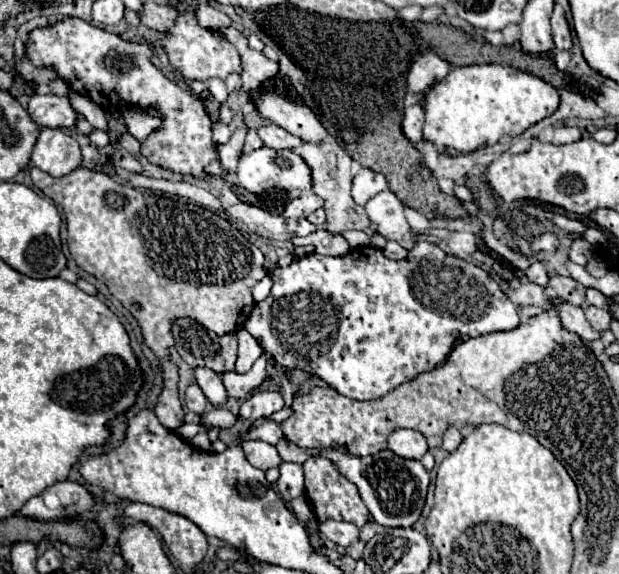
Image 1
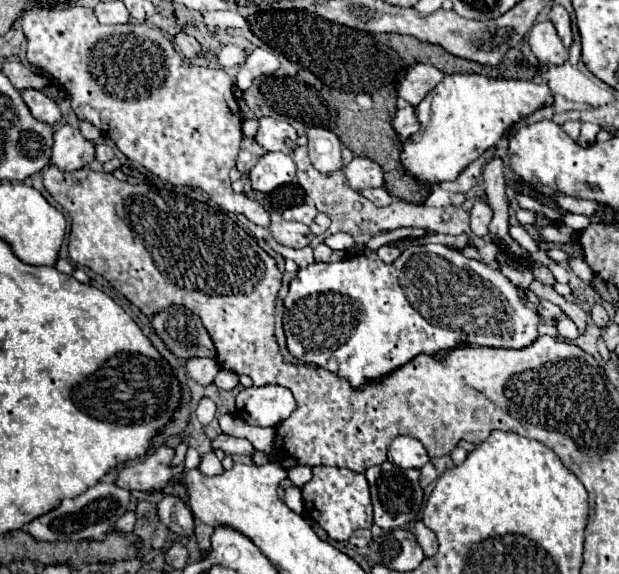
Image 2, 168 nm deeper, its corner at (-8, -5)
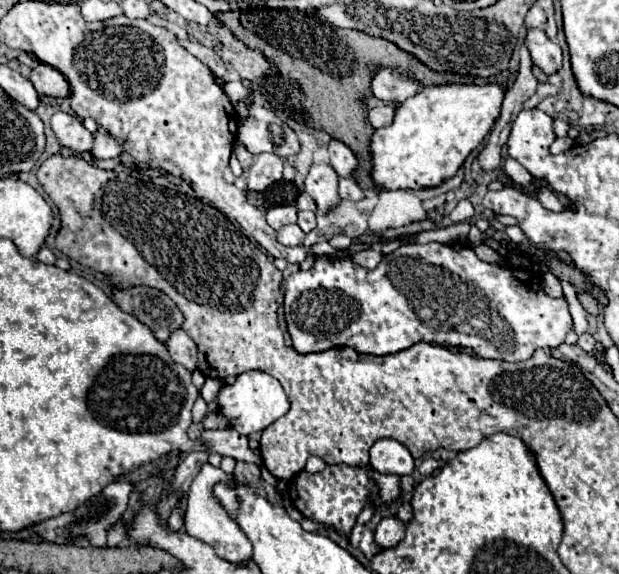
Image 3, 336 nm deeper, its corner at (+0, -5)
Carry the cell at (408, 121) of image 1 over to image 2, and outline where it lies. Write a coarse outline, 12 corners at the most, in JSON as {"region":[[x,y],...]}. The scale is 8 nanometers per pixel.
{"region":[[414,107],[398,109],[392,127],[400,139],[418,131]]}

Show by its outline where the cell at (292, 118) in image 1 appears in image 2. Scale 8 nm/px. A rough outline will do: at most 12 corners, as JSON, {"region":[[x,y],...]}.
{"region":[[308,127],[308,151],[320,173],[340,171],[340,139]]}

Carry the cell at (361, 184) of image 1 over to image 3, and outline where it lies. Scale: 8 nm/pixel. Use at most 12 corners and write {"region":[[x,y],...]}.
{"region":[[332,139],[330,163],[340,177],[350,179],[358,167],[354,153]]}

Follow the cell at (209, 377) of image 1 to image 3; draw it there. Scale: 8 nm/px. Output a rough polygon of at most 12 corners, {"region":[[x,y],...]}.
{"region":[[180,329],[168,339],[170,357],[194,371],[196,343]]}

